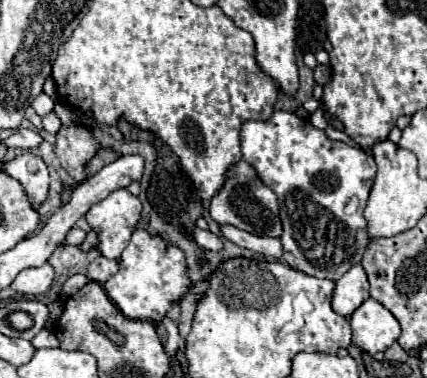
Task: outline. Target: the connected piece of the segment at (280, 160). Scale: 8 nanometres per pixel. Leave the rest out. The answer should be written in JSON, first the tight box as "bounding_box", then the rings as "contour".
{"bounding_box":[240,111,376,279],"contour":[[[274,111],[274,115],[270,117],[270,121],[246,121],[242,125],[242,133],[240,133],[240,141],[242,141],[242,155],[244,159],[258,171],[258,177],[278,195],[278,201],[280,201],[280,219],[282,219],[282,225],[284,225],[284,233],[280,237],[282,241],[282,261],[288,263],[290,267],[298,269],[298,271],[304,271],[306,275],[312,275],[312,277],[320,277],[320,279],[340,279],[352,265],[360,263],[364,251],[366,251],[366,245],[370,241],[368,237],[368,221],[364,219],[364,205],[368,201],[368,193],[370,193],[370,187],[374,183],[374,175],[376,175],[376,163],[374,163],[374,157],[358,147],[352,147],[348,143],[342,143],[342,141],[330,141],[326,137],[324,131],[316,129],[308,119],[300,119],[292,113],[286,113],[286,111]]]}

